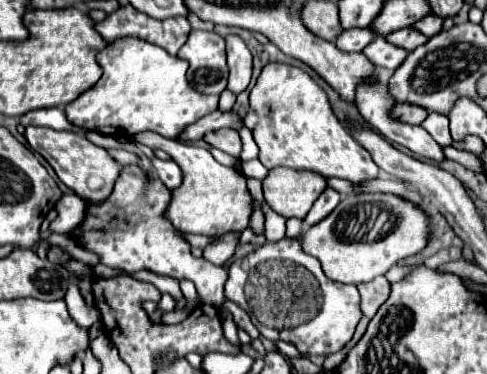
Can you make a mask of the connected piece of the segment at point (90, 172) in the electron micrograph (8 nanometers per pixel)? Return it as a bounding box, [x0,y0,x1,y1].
[23,128,121,202]

